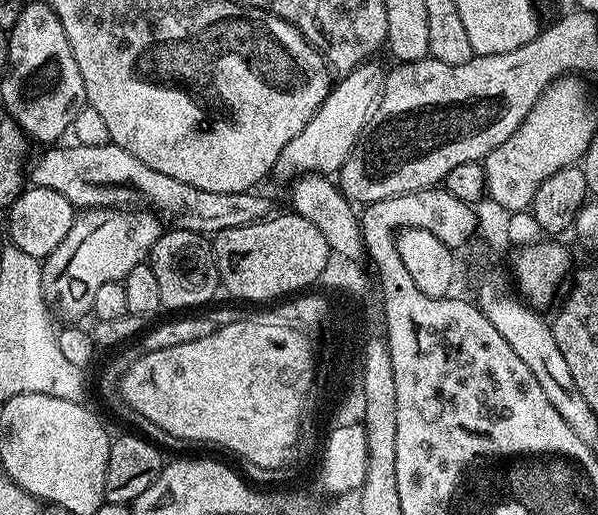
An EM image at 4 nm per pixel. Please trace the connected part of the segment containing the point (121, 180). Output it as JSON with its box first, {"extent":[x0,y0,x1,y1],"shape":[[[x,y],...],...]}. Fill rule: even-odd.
{"extent":[31,143,274,235],"shape":[[[69,143],[65,149],[56,148],[60,147],[49,148],[52,150],[33,169],[31,166],[31,184],[37,189],[49,189],[66,195],[68,202],[81,210],[111,204],[112,189],[133,189],[145,201],[141,201],[145,206],[165,205],[166,208],[173,209],[180,216],[179,228],[201,235],[215,235],[222,229],[263,221],[274,213],[271,203],[260,191],[211,193],[195,189],[178,179],[170,179],[170,175],[162,175],[162,171],[154,171],[154,167],[146,167],[142,159],[111,143],[98,147]]]}

